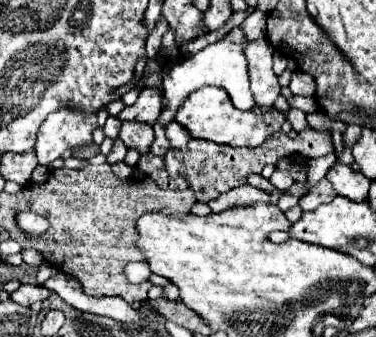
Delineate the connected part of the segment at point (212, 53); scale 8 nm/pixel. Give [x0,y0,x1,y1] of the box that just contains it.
[151,26,255,156]

